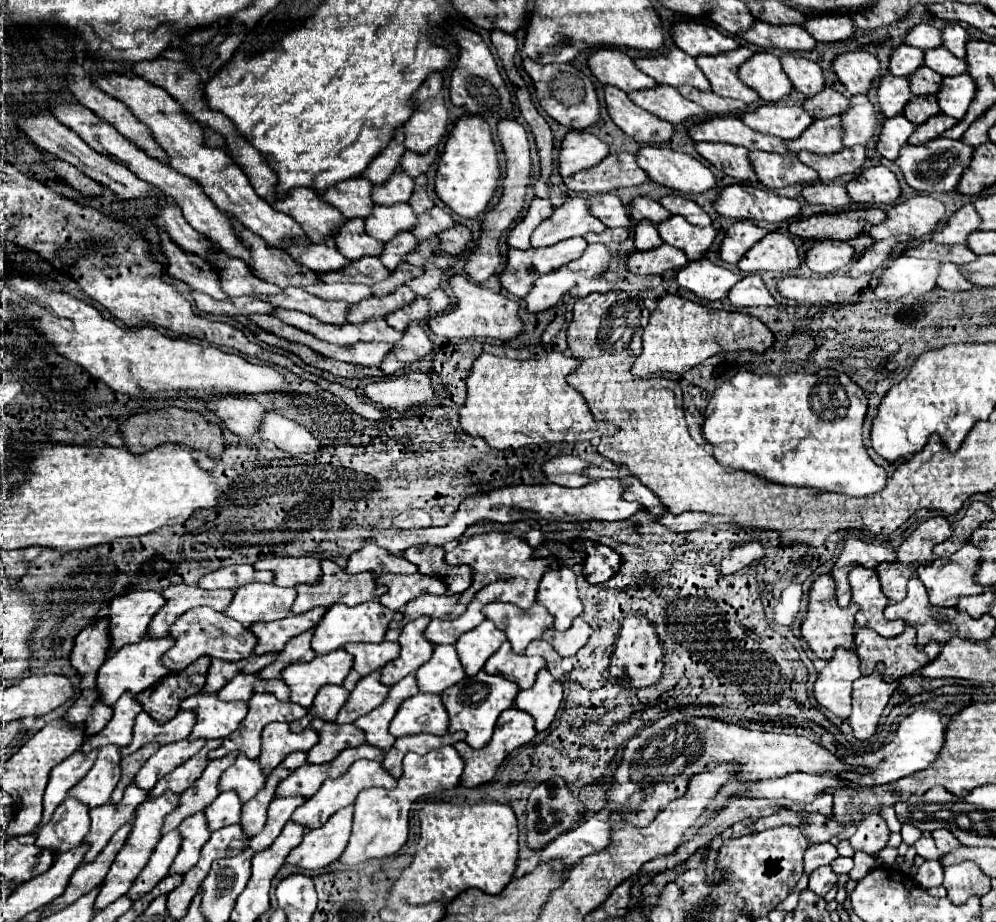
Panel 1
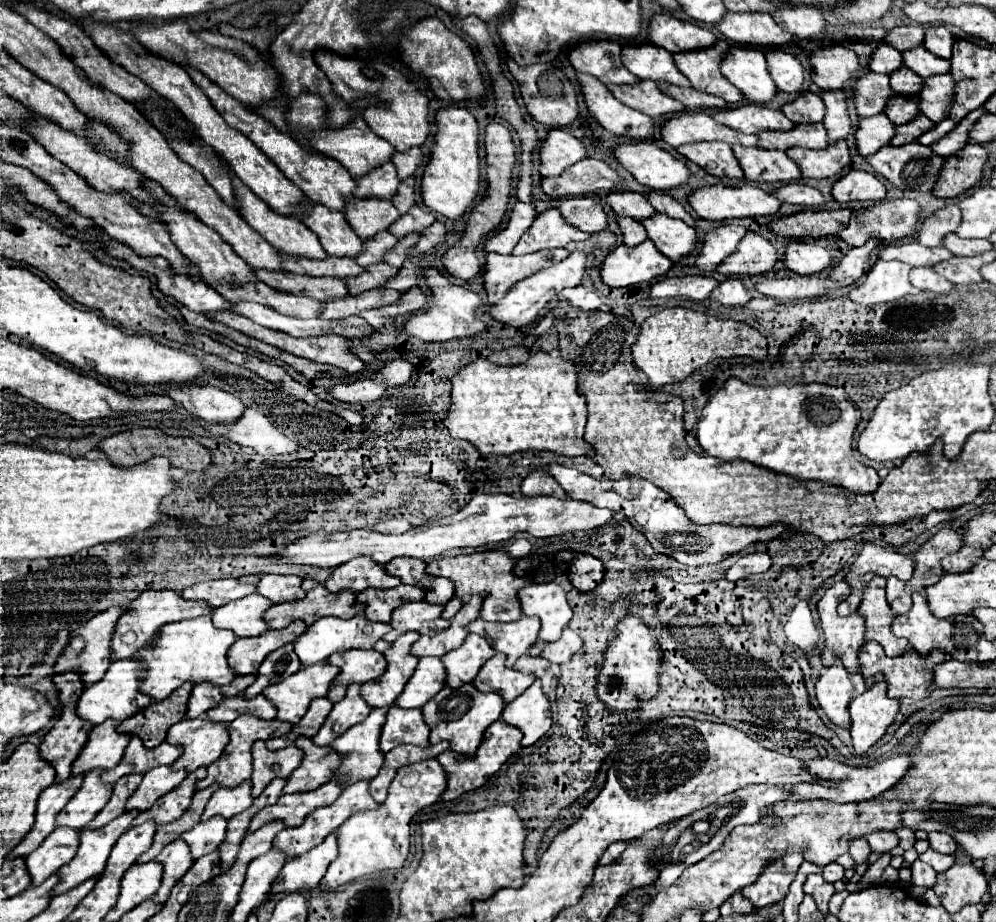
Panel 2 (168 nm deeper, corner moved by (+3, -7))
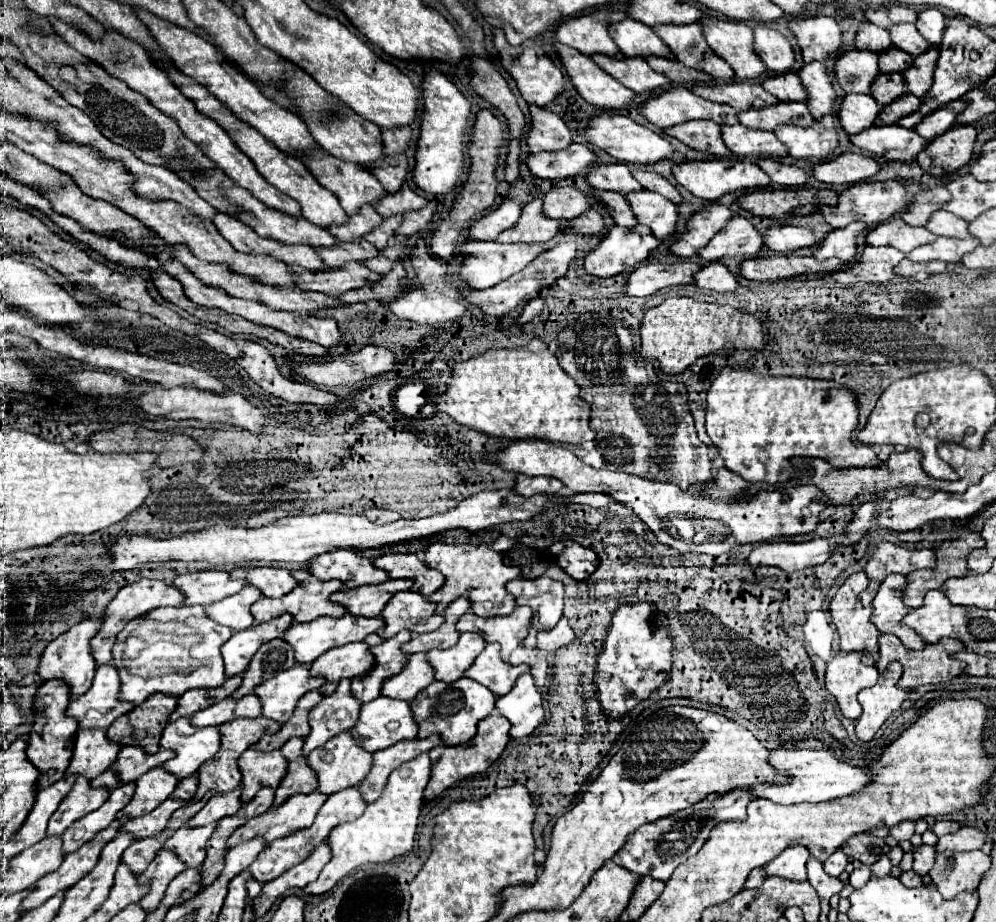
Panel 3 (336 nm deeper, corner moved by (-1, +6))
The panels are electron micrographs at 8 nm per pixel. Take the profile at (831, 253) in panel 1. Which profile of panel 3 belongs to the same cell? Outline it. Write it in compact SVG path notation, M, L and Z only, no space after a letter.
M775 225L763 235L763 245L775 253L793 253L803 247L813 247L815 243L815 235L809 229L795 225Z

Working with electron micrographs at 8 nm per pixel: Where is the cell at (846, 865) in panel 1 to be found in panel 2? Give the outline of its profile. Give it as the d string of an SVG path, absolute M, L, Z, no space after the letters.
M837 862L827 864L827 866L825 866L825 870L823 870L823 878L825 878L827 882L843 880L843 874L845 874L845 870L843 870L843 866L841 866L841 864L837 864Z

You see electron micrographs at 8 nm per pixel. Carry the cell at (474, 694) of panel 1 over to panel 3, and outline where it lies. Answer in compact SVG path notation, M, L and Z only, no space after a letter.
M461 677L455 683L435 681L435 683L427 685L427 689L423 689L423 693L419 693L419 697L415 697L415 701L409 703L413 717L419 725L417 739L425 739L435 733L443 739L445 745L469 743L477 733L477 723L493 713L495 701L497 701L497 697L487 687L475 683L467 677Z

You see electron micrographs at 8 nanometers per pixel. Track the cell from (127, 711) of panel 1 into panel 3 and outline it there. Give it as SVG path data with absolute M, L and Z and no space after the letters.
M81 729L75 737L73 757L67 771L73 775L83 775L91 781L115 761L117 751L119 745L111 745L103 729Z

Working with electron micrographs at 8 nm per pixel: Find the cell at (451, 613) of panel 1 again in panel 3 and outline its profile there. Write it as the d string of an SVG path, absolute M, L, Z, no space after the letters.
M411 591L395 593L381 613L385 627L377 631L377 635L383 639L389 639L397 635L401 629L407 629L413 633L433 631L443 623L443 617L435 609L437 605L427 601L419 593L411 593Z

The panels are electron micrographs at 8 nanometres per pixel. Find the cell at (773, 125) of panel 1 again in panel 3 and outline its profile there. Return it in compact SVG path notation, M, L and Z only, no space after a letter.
M733 81L733 83L717 83L717 85L693 85L691 91L703 99L709 99L715 103L727 103L737 111L767 107L767 105L775 105L775 101L777 101L759 83L749 83L749 81Z

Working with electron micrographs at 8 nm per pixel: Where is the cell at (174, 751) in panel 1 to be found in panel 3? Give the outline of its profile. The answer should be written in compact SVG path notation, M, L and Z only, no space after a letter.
M151 769L135 783L133 799L119 811L117 817L141 817L159 807L175 789L177 777L171 777L165 769Z

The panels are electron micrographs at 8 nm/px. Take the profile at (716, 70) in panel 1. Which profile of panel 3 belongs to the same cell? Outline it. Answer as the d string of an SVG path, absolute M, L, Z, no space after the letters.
M699 23L655 25L653 31L659 35L659 39L663 39L663 43L675 53L675 57L683 65L701 69L719 81L731 81L735 77L733 69L705 43Z

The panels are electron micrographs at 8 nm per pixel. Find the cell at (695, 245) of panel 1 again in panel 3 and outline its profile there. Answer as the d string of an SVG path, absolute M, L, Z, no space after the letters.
M633 191L633 193L627 193L625 199L629 201L635 219L641 225L647 225L659 241L665 241L671 237L677 223L675 203L667 201L663 195L655 191Z

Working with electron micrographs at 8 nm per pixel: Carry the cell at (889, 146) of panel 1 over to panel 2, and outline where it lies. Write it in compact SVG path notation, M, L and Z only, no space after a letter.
M879 114L879 118L861 118L859 130L855 134L859 154L869 158L881 148L889 146L891 138L895 136L895 128L897 126L885 114Z

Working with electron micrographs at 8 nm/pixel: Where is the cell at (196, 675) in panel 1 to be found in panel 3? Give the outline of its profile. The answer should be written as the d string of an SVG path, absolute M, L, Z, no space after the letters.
M147 697L129 715L121 715L107 729L107 739L123 745L139 745L147 755L159 751L161 733L167 725L169 715L177 705L177 697Z

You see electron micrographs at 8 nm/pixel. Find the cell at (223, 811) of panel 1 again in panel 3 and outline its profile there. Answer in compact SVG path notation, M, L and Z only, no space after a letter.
M205 825L201 829L181 827L165 841L163 849L173 851L185 863L187 869L201 867L205 861L205 843L213 831L215 825Z

